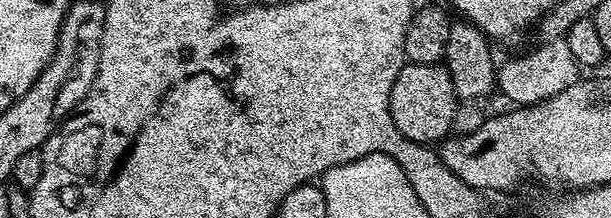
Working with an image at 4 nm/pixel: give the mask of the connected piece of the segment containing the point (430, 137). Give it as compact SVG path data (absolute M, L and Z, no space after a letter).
M404 64L391 93L393 124L411 142L435 144L452 133L457 99L446 65Z

